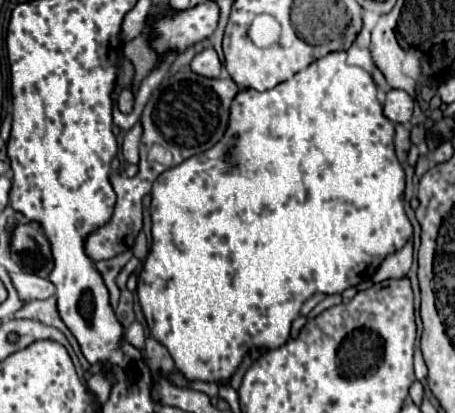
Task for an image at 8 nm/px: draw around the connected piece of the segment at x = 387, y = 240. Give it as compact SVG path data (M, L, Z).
M328 53L326 57L314 61L312 65L308 65L308 69L302 69L298 71L292 79L276 85L274 89L270 91L264 91L264 93L258 93L254 89L240 89L236 93L236 97L232 99L232 105L230 105L230 117L228 117L228 127L224 131L224 137L220 143L216 143L214 149L210 151L204 151L196 157L190 157L186 159L184 163L180 163L178 167L172 167L172 169L166 169L156 181L154 181L154 187L152 187L152 203L150 203L150 211L152 211L152 249L150 249L150 255L146 257L146 263L142 265L142 271L138 276L138 301L144 313L146 323L150 327L150 333L152 337L162 343L174 363L176 363L176 369L180 375L184 375L188 381L214 381L214 383L224 383L224 381L230 381L230 377L234 375L234 371L238 369L238 365L242 363L242 357L252 351L252 349L278 349L280 345L286 343L286 339L290 337L290 327L292 327L292 321L300 315L300 307L306 299L310 299L316 291L322 291L322 293L342 293L344 289L348 287L354 287L366 279L370 279L374 275L374 271L378 269L378 265L384 261L384 257L396 253L398 249L402 249L406 245L406 241L412 237L412 225L404 213L404 205L402 205L402 193L404 193L404 171L396 159L396 153L394 153L394 123L386 119L386 115L382 113L382 105L380 101L376 99L376 83L372 81L372 77L360 69L360 67L350 67L346 65L346 53Z

